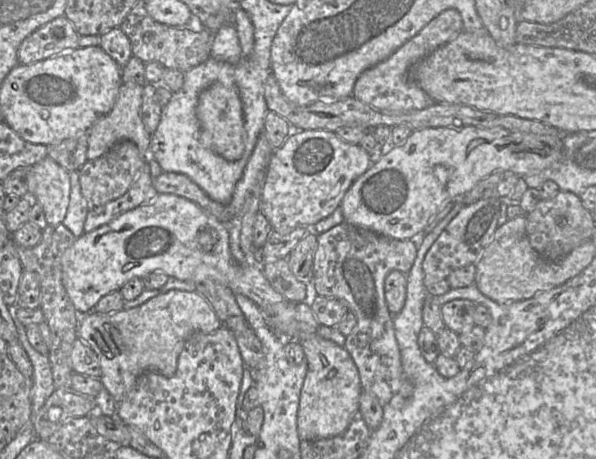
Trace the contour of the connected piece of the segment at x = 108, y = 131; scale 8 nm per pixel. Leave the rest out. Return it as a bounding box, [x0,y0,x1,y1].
[87,84,152,160]

